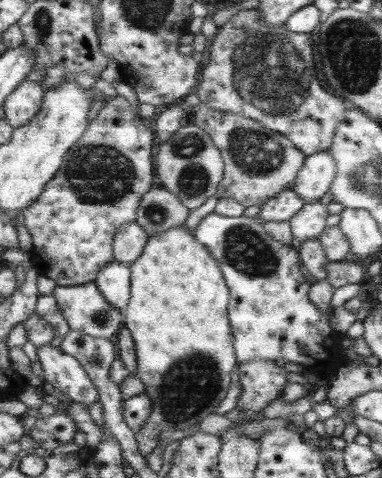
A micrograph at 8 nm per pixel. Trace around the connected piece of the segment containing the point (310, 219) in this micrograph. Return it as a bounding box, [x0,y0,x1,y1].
[288,200,329,242]

